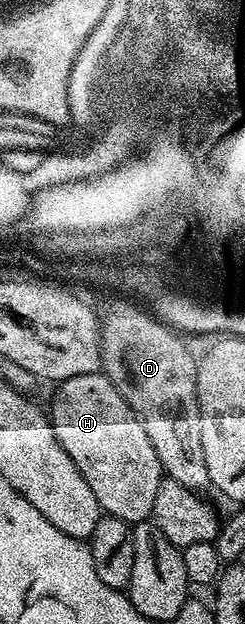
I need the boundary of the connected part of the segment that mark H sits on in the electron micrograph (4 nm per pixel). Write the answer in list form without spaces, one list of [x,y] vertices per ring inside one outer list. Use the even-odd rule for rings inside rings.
[[[102,373],[65,379],[58,387],[59,392],[51,403],[51,409],[49,408],[53,433],[57,433],[57,441],[61,441],[65,453],[73,457],[73,465],[77,465],[81,477],[89,481],[89,489],[93,489],[93,497],[97,497],[100,508],[106,514],[116,515],[132,525],[150,520],[153,501],[157,501],[159,482],[165,476],[163,466],[157,461],[153,441],[149,441],[149,433],[145,433],[133,409],[124,401],[115,384]]]

